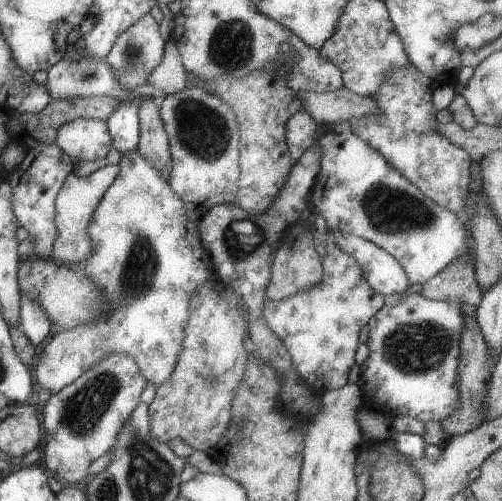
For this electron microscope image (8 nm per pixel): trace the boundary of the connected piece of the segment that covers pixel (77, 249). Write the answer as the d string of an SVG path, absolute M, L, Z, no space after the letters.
M121 163L116 165L108 165L103 169L98 169L87 177L78 177L73 172L68 175L67 182L60 189L60 194L56 197L57 215L54 219L56 227L58 227L58 236L52 247L52 255L50 259L59 264L69 266L70 263L84 265L84 263L94 255L94 243L87 228L94 221L94 213L100 207L100 201L104 199L104 195L110 190L110 187L116 182L121 173Z

